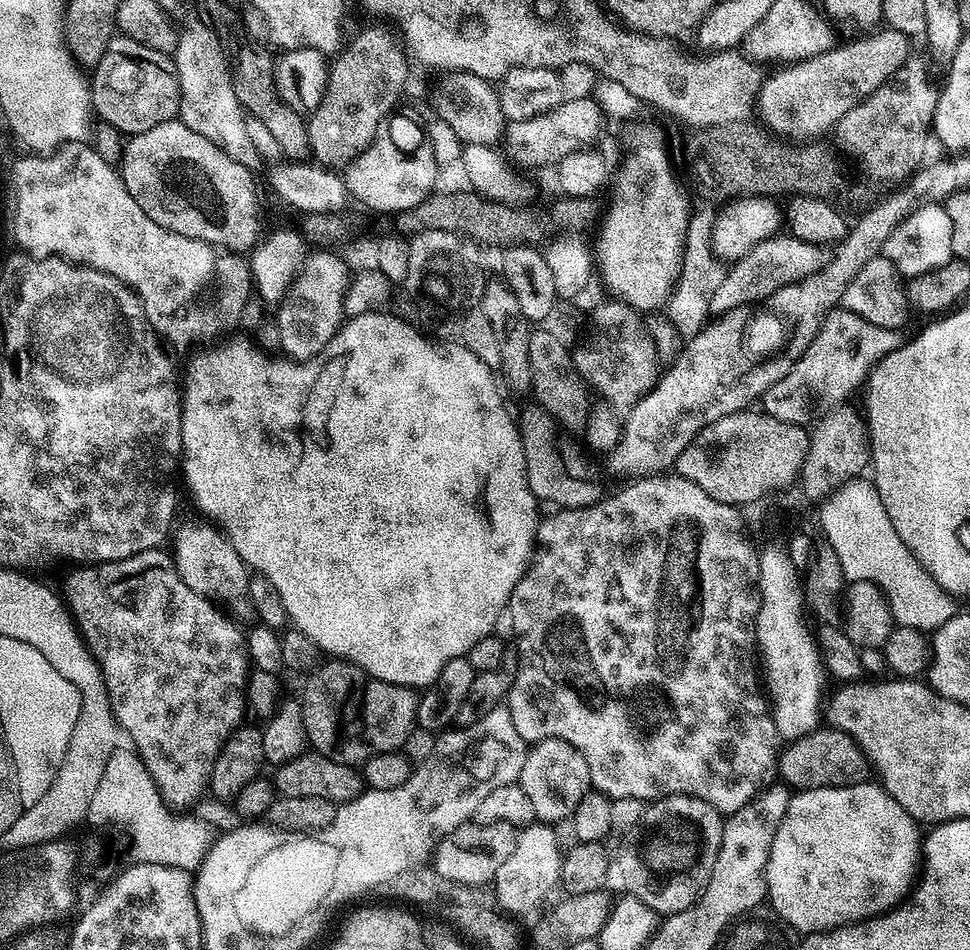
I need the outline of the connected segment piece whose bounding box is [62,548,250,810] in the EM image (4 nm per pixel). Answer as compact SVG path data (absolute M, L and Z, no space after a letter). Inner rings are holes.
M151 548L150 550L146 550L145 552L139 552L138 554L134 554L130 558L126 558L125 560L109 560L107 562L97 563L95 566L76 566L72 573L69 574L68 577L64 580L64 592L62 591L62 599L68 609L72 614L72 619L76 622L76 627L80 629L81 636L84 637L85 644L88 645L90 651L92 651L92 656L96 660L96 663L100 665L100 673L104 676L104 681L106 682L106 690L108 691L108 697L110 698L110 706L112 707L112 713L116 715L117 725L122 729L123 735L125 737L128 736L132 741L130 741L131 747L135 749L137 753L142 757L146 768L150 774L150 778L157 784L158 790L161 792L162 798L165 802L171 806L173 809L182 810L186 804L192 804L196 799L199 798L203 792L206 792L206 789L209 787L210 781L212 779L212 767L214 766L214 762L218 758L218 754L222 750L222 746L228 741L229 736L231 736L233 730L236 727L241 725L243 720L243 716L246 716L246 683L248 680L248 673L250 671L250 661L244 650L244 638L245 633L243 631L239 632L236 629L235 624L227 620L226 617L222 616L218 609L215 608L213 601L206 596L200 596L194 590L190 590L190 586L186 586L186 582L182 582L182 578L178 574L178 570L176 569L175 559L167 551L161 550L160 548Z

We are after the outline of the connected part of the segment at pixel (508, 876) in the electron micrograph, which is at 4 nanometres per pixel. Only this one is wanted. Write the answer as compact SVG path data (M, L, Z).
M533 822L523 829L516 837L514 854L498 866L494 884L516 884L518 894L522 896L508 896L508 904L498 906L508 906L507 915L512 918L524 916L527 912L532 912L552 891L557 891L560 883L560 862L562 859L562 847L560 840L556 837L555 827L544 822Z

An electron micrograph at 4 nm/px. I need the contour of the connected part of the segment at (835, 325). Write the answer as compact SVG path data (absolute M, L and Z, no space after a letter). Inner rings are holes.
M837 306L828 313L808 349L794 362L792 369L762 397L763 411L791 424L811 425L825 412L843 405L852 391L865 383L868 373L886 354L899 348L901 333L894 328L874 326L864 318Z

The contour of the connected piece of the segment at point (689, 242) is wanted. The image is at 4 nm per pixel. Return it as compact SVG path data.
M704 214L693 215L688 223L679 282L673 288L672 296L666 306L666 314L674 322L674 326L677 327L678 332L682 334L685 340L691 340L697 336L707 324L711 315L710 301L714 298L715 291L722 284L725 271L725 265L722 266L712 248L711 220Z

